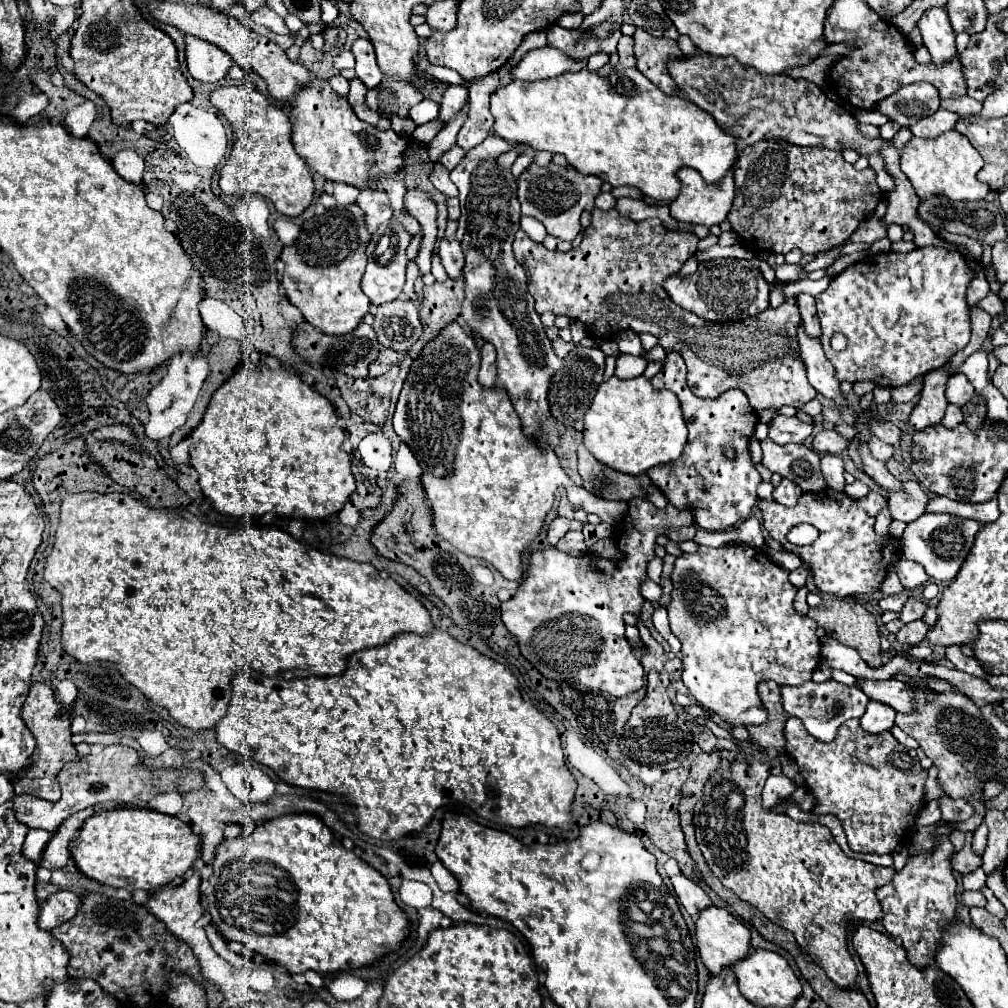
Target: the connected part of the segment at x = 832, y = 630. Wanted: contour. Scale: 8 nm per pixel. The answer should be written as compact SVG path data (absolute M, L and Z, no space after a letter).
M824 596L824 602L816 608L808 610L808 616L814 618L818 624L822 624L828 632L828 636L836 638L838 642L842 642L844 646L854 648L860 658L872 666L878 668L882 666L882 648L880 648L880 632L878 632L878 624L872 612L868 612L862 604L858 602L850 602L844 598L832 598L832 596Z

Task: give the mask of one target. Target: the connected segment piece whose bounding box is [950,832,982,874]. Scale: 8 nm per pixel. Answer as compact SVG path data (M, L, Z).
M966 832L966 842L964 842L962 852L952 854L952 860L950 860L952 868L958 870L958 872L962 872L962 874L972 872L972 870L976 870L976 868L982 864L982 860L972 852L970 842L972 842L972 832Z

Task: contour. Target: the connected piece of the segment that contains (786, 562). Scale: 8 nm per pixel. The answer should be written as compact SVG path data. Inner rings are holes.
M768 552L770 558L774 558L774 562L780 566L784 566L786 570L796 570L802 566L802 560L796 554L788 554L788 552Z

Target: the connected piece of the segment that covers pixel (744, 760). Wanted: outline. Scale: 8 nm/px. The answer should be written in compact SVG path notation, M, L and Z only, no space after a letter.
M742 754L732 764L722 764L706 782L704 798L694 806L696 840L710 870L726 888L736 892L744 902L756 906L772 922L792 932L802 950L824 968L834 984L840 988L854 988L858 970L846 948L848 928L856 922L876 922L880 918L882 908L874 890L892 882L896 870L848 858L834 842L832 832L822 824L800 824L790 816L764 810L760 792L768 778L768 770L768 764Z

